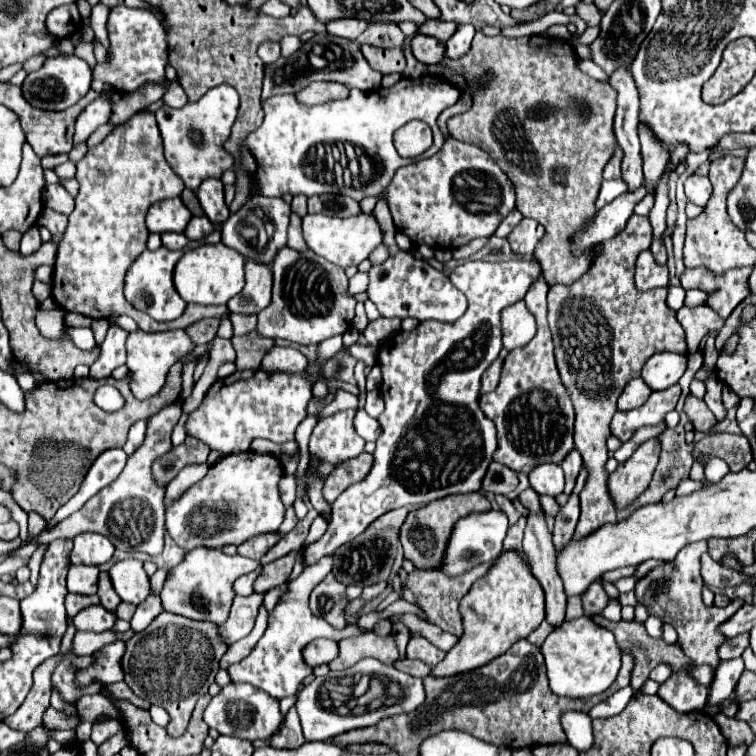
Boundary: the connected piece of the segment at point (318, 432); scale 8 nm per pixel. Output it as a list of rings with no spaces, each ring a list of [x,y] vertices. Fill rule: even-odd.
[[[354,410],[338,412],[330,418],[320,420],[310,436],[310,454],[322,458],[318,470],[324,478],[334,468],[334,464],[364,452],[366,442],[356,434],[352,426],[352,418],[354,418]]]

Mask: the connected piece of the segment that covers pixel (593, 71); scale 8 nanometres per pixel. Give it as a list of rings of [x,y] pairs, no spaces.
[[[578,58],[576,62],[578,62],[578,68],[580,68],[582,72],[586,72],[590,78],[596,78],[596,80],[608,80],[608,76],[602,72],[602,68],[598,68],[592,60],[582,60],[582,58]]]

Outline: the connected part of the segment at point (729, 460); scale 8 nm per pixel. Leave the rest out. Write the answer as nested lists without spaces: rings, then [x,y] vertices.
[[[708,434],[704,440],[694,444],[694,460],[704,466],[710,458],[722,458],[730,470],[742,470],[752,462],[752,450],[748,438],[742,434]]]

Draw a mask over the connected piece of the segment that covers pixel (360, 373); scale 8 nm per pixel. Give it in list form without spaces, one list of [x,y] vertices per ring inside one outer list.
[[[358,361],[356,364],[356,367],[354,369],[354,374],[355,374],[355,379],[357,382],[357,386],[360,390],[360,394],[358,396],[359,403],[358,403],[358,408],[364,408],[365,406],[365,401],[366,401],[366,375],[364,373],[365,369],[365,364],[363,362]]]

